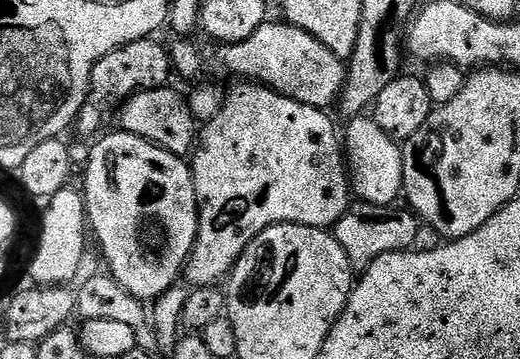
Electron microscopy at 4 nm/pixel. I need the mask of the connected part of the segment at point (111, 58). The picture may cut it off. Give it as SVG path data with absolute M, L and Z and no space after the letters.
M157 37L136 40L132 44L124 44L116 48L116 52L108 52L104 60L92 68L90 91L86 94L86 103L78 113L76 130L82 134L97 135L106 117L113 115L131 94L139 94L142 90L160 90L167 85L172 75L172 59L169 49L158 43Z

